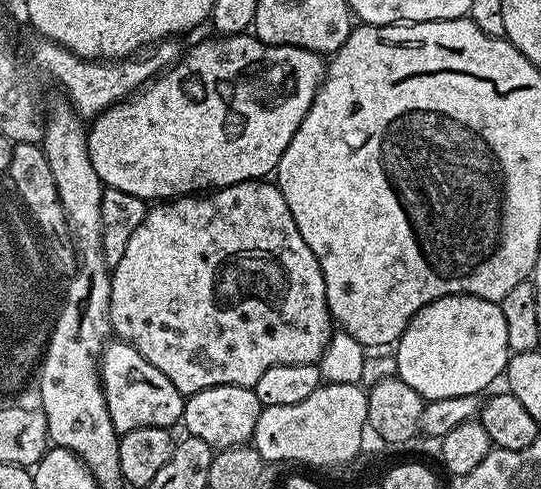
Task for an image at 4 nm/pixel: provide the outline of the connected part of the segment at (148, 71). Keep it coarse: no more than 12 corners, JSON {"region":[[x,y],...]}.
{"region":[[38,40],[41,69],[94,119],[179,60],[180,40],[88,61]]}

